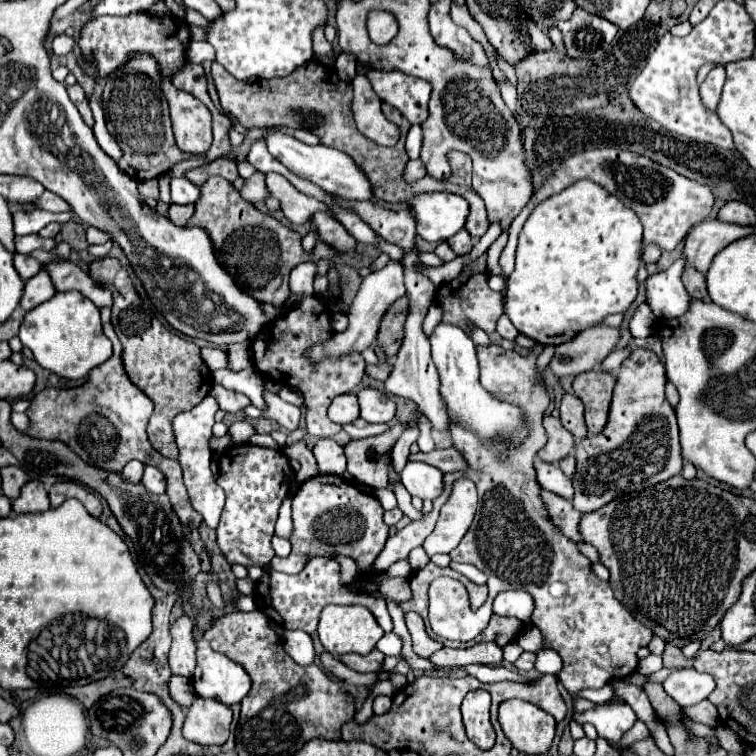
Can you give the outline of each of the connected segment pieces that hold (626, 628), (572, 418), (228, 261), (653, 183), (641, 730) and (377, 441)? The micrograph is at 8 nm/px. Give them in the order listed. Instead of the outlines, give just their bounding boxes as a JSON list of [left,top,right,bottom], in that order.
[[375,343,653,699],[559,393,587,439],[187,177,335,307],[499,147,715,275],[621,721,651,747],[345,421,409,489]]

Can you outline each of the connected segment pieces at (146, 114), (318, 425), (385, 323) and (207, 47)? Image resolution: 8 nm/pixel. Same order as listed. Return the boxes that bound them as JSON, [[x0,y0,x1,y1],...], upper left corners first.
[[103,53,193,181],[253,297,365,437],[377,299,407,357],[186,41,215,64]]

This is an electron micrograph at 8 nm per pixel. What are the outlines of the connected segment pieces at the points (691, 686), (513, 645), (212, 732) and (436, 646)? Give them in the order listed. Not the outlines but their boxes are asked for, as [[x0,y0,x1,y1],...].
[[663,669,715,707],[503,642,522,663],[183,697,231,745],[405,613,443,658]]

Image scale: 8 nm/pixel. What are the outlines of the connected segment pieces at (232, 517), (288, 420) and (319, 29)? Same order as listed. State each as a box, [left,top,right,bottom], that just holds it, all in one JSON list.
[[217,445,295,567],[245,391,299,431],[313,25,333,55]]

